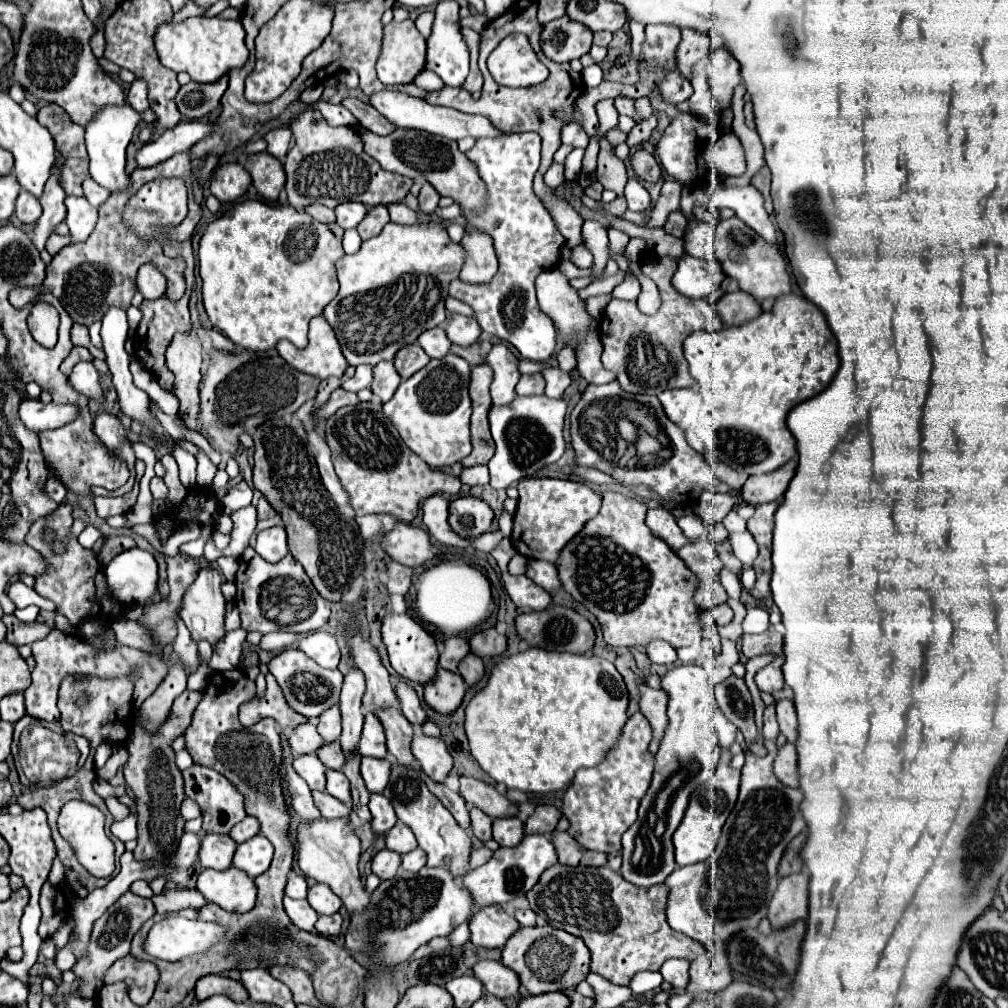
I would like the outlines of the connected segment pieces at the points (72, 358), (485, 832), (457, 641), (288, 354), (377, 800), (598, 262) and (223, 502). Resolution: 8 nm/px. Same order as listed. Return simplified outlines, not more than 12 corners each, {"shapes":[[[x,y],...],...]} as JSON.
{"shapes":[[[75,346],[63,360],[61,372],[69,374],[77,362],[93,360],[87,348]],[[471,810],[471,830],[481,842],[491,840],[493,820]],[[465,636],[443,642],[439,666],[457,672],[457,664],[469,654]],[[323,316],[311,320],[307,348],[277,352],[291,368],[325,380],[349,366]],[[371,794],[371,830],[389,832],[395,810],[383,794]],[[585,220],[583,240],[593,254],[591,276],[603,278],[609,260],[607,228]],[[241,480],[219,500],[221,514],[249,506],[253,490]]]}

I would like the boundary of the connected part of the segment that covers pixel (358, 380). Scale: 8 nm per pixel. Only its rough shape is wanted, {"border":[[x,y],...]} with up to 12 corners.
{"border":[[357,366],[355,376],[343,382],[345,390],[359,392],[371,386],[373,366]]}

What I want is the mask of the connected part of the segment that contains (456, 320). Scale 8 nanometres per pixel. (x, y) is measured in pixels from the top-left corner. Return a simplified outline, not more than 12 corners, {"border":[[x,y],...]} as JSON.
{"border":[[449,314],[445,332],[457,346],[477,344],[475,318]]}

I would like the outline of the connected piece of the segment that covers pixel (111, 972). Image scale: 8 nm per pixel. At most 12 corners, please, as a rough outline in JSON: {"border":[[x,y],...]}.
{"border":[[117,960],[105,982],[127,982],[135,1004],[145,1006],[159,980],[151,962]]}

